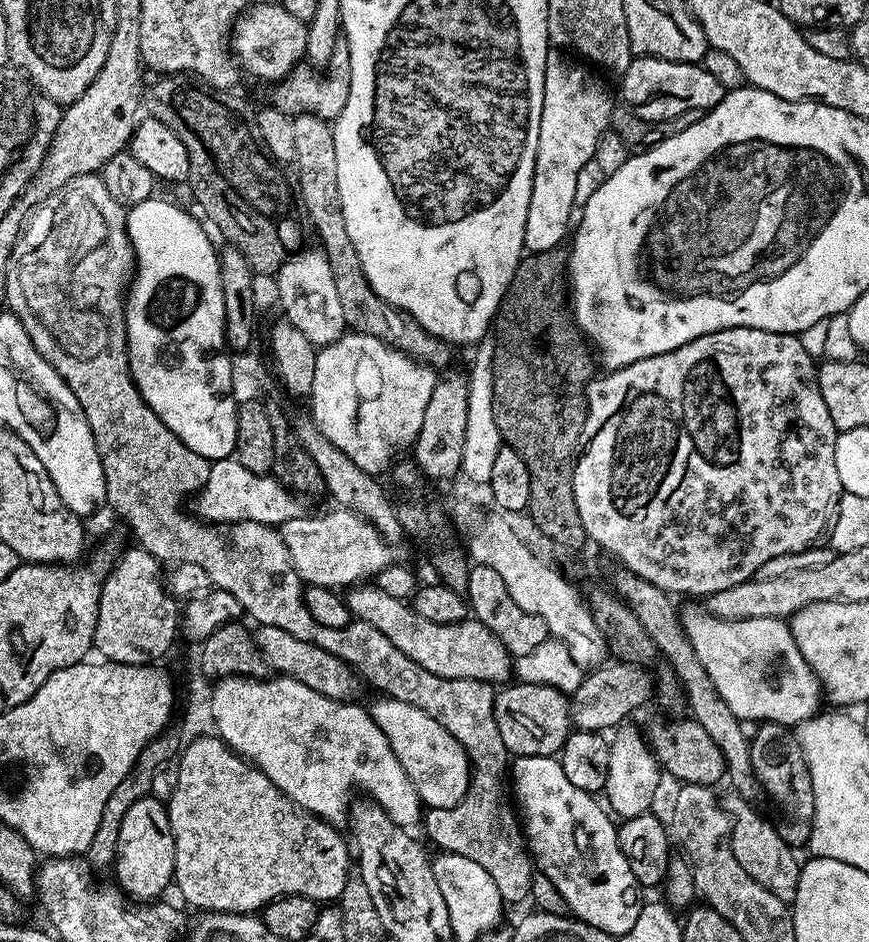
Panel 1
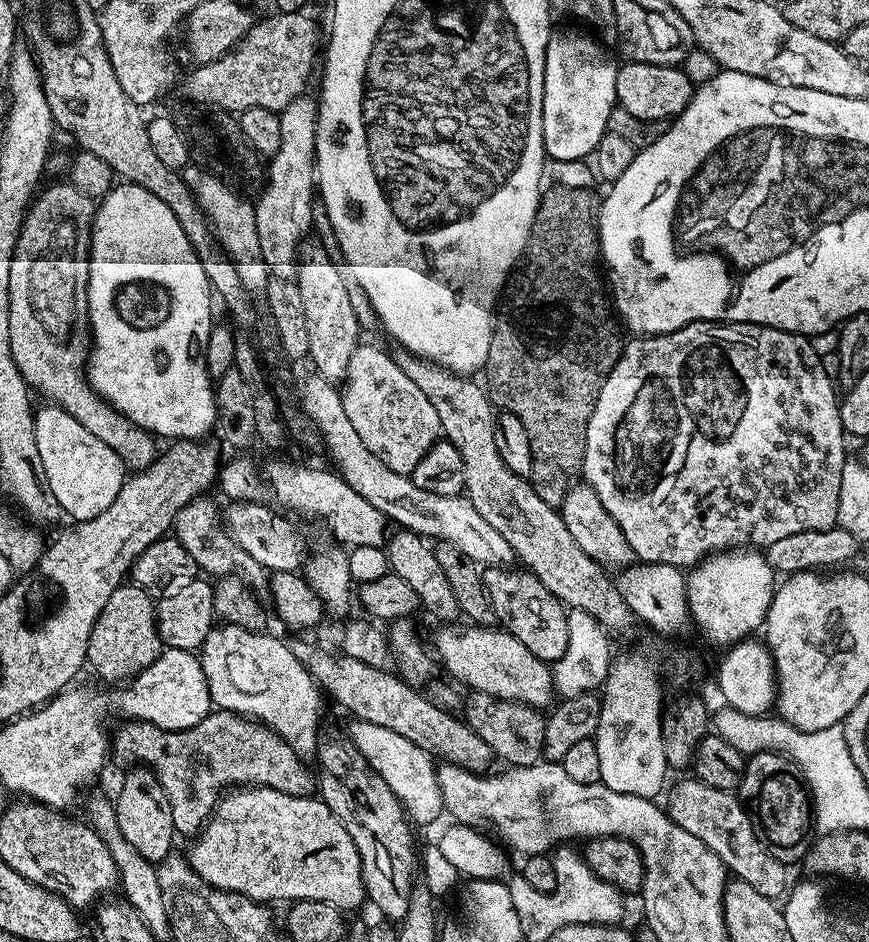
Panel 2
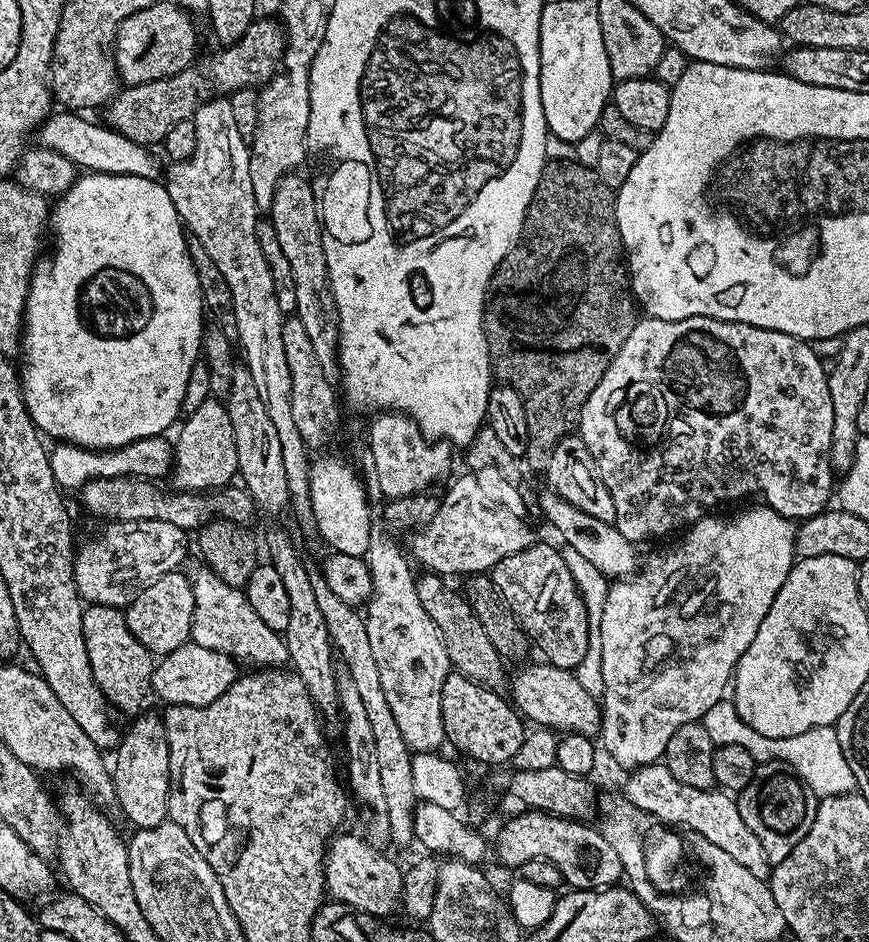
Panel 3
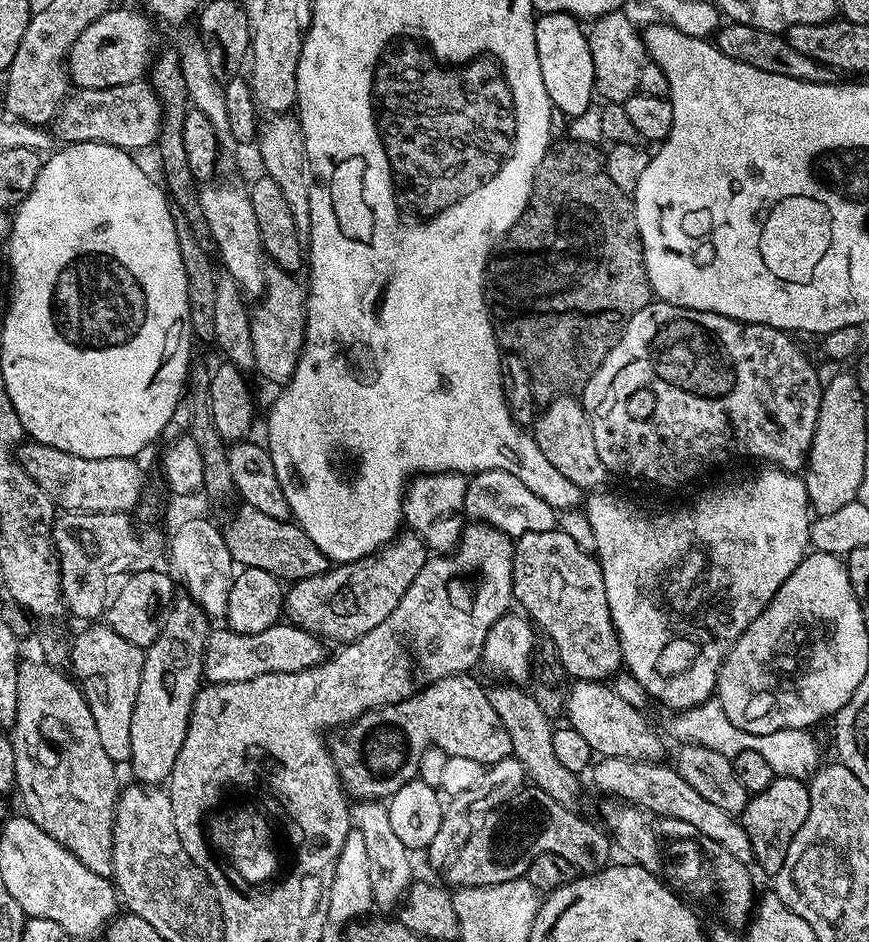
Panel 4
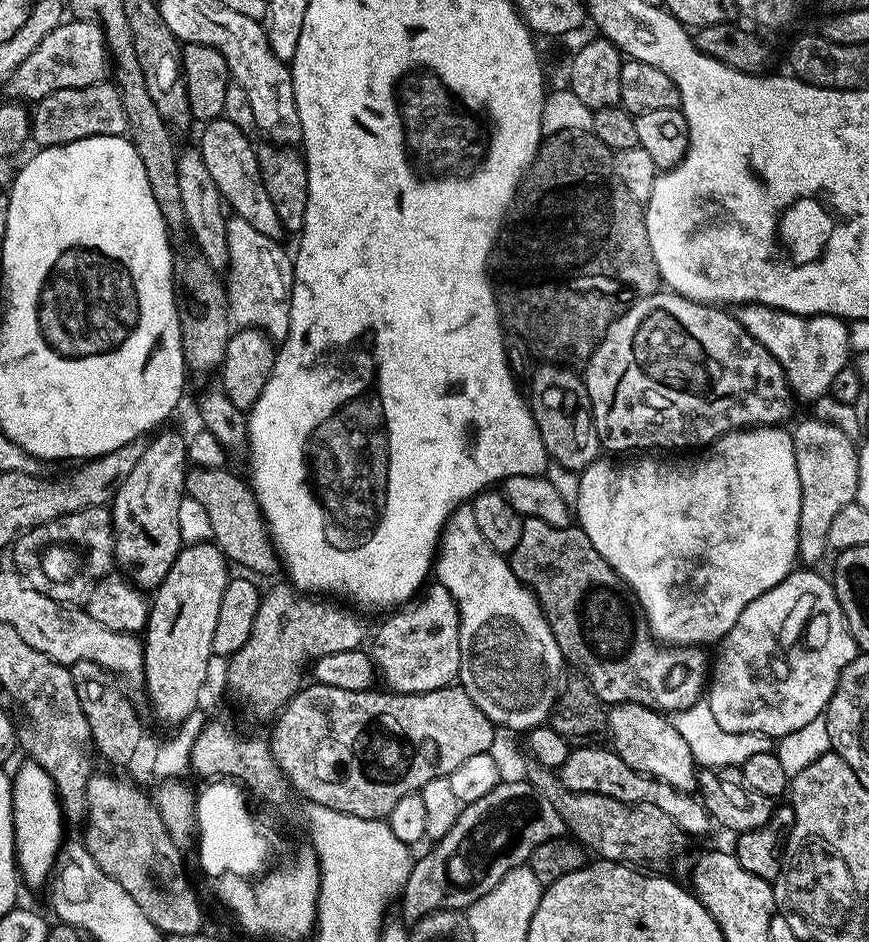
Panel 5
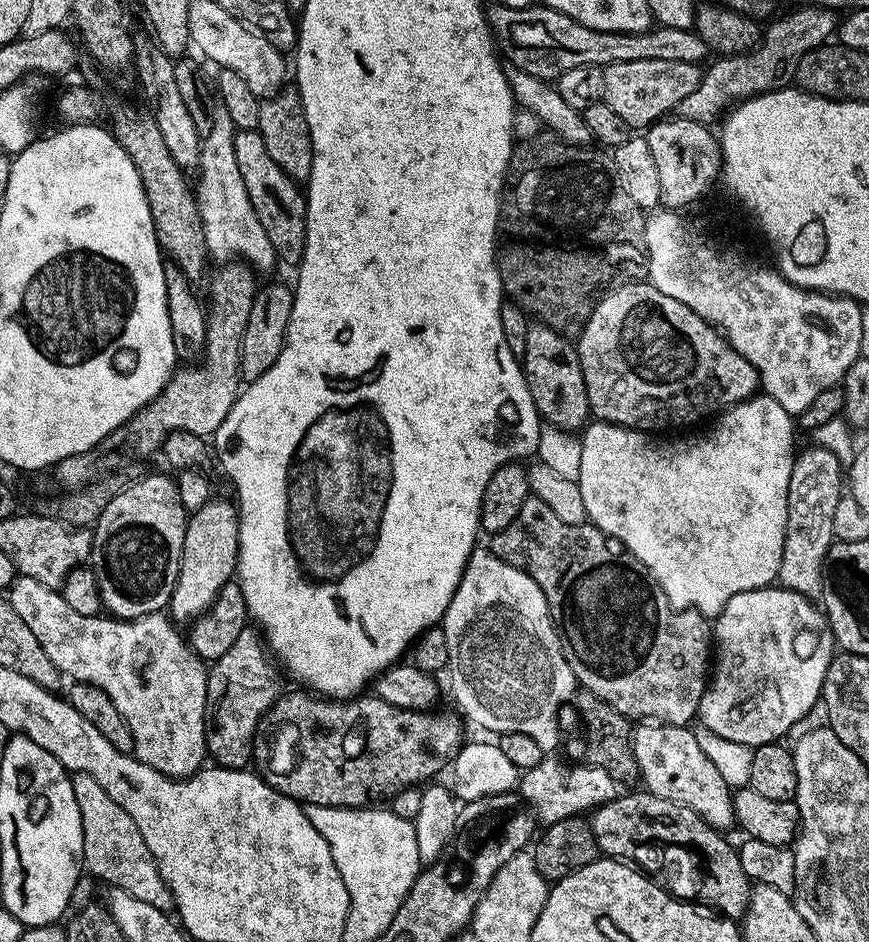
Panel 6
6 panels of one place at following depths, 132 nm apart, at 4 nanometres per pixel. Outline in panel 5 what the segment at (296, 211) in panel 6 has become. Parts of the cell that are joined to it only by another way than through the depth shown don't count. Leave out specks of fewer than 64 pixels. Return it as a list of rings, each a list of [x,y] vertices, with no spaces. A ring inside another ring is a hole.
[[[210,120],[203,125],[204,133],[200,136],[198,150],[202,154],[202,162],[206,162],[206,170],[210,170],[210,178],[214,178],[214,186],[218,186],[220,197],[225,205],[234,211],[235,219],[250,222],[254,230],[266,234],[266,238],[279,241],[285,235],[282,222],[278,222],[278,214],[270,203],[270,196],[262,186],[262,174],[256,157],[257,149],[252,148],[249,133],[238,130],[234,122]]]

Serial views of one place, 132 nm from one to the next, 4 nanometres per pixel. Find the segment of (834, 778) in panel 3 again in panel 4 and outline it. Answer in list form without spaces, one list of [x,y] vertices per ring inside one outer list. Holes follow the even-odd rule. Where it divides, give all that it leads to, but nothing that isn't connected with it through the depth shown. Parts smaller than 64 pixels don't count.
[[[715,696],[709,697],[697,707],[679,711],[672,722],[672,732],[681,743],[700,744],[707,749],[718,750],[728,759],[736,757],[744,750],[756,750],[769,762],[776,776],[792,776],[805,779],[813,775],[819,767],[818,746],[812,732],[803,728],[778,730],[773,734],[754,735],[746,730],[738,730],[726,716],[722,704]]]

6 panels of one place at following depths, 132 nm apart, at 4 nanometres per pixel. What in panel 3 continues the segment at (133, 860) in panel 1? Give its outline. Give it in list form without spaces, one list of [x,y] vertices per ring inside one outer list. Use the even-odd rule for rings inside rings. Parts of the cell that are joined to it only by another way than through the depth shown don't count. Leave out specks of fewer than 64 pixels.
[[[140,714],[120,737],[120,747],[115,749],[116,768],[111,769],[112,781],[116,787],[116,804],[124,811],[124,816],[133,825],[133,829],[153,828],[168,819],[168,791],[170,790],[170,746],[166,738],[164,721],[159,715]]]

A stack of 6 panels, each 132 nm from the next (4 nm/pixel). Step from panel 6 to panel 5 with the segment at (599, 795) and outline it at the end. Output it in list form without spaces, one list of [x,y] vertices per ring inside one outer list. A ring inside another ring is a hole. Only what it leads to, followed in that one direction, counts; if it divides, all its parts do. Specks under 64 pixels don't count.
[[[588,746],[573,747],[566,762],[558,769],[560,783],[571,792],[601,792],[610,798],[618,798],[618,802],[623,804],[658,806],[660,812],[665,812],[680,827],[685,837],[704,836],[714,828],[712,816],[699,795],[679,792],[666,782],[656,780],[652,776],[643,776],[638,770],[626,766],[626,762],[622,762],[622,758],[611,747],[584,747]]]

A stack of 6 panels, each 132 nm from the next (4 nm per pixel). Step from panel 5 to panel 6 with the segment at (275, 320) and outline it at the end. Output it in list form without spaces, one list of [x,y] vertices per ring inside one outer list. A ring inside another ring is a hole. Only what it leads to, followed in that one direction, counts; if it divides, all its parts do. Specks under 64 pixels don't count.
[[[213,107],[212,113],[214,126],[210,126],[210,134],[203,136],[200,146],[200,188],[198,184],[194,192],[202,214],[202,230],[206,230],[208,255],[216,262],[243,262],[256,270],[277,267],[274,246],[270,246],[270,238],[266,238],[266,230],[262,230],[262,222],[258,222],[258,214],[254,214],[250,194],[246,194],[246,182],[242,182],[238,170],[234,154],[238,129],[230,122],[230,114],[224,107]]]

